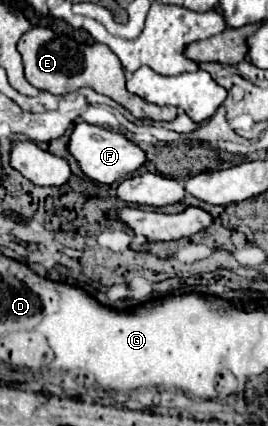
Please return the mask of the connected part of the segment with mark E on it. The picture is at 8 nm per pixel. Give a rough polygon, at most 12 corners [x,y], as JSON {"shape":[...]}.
{"shape":[[35,26],[17,48],[25,78],[55,96],[93,88],[139,120],[177,108],[127,92],[105,44],[87,46]]}

